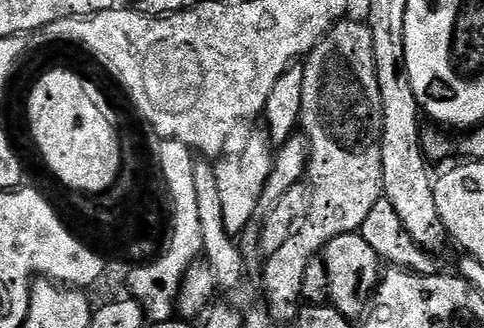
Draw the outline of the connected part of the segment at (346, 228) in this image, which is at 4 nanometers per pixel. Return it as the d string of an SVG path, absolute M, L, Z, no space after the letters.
M340 20L328 33L320 39L313 50L304 59L304 88L302 89L302 113L300 115L300 130L308 143L308 182L314 189L314 195L309 195L308 209L304 217L298 222L296 229L290 233L276 252L272 252L265 259L266 267L262 270L262 290L266 293L266 302L274 310L286 310L289 306L297 307L303 301L302 285L304 284L304 272L308 264L325 251L326 245L336 236L344 236L361 231L364 219L368 217L368 212L376 208L378 202L383 201L382 192L382 161L380 160L380 148L382 147L382 101L380 100L380 88L378 87L378 77L374 67L374 49L372 48L372 32L365 21L346 22Z

